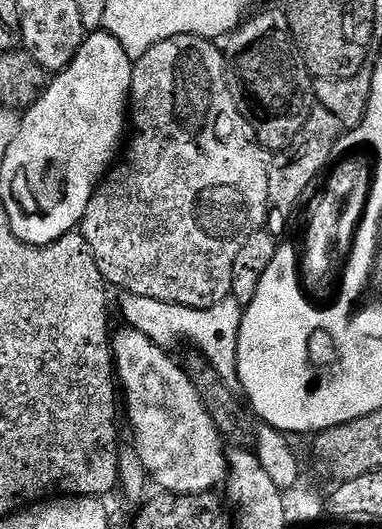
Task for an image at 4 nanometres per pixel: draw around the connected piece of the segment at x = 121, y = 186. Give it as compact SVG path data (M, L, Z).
M176 36L158 44L152 44L147 50L147 54L140 56L133 65L133 81L129 91L133 137L131 137L131 132L123 155L116 161L115 166L110 167L107 175L93 191L85 217L81 219L79 225L79 231L85 237L85 245L89 247L89 253L93 255L99 266L102 280L106 285L113 287L114 284L121 292L139 294L147 298L155 298L159 302L178 304L188 308L215 306L219 302L230 299L231 274L235 266L235 254L239 254L239 246L243 246L243 242L247 242L247 238L251 238L251 234L262 231L266 227L267 217L270 213L269 195L267 194L269 160L247 127L242 105L240 108L236 98L233 97L234 89L231 84L231 89L229 89L229 84L225 81L227 65L222 49L216 48L217 46L214 41L205 40L202 36Z

